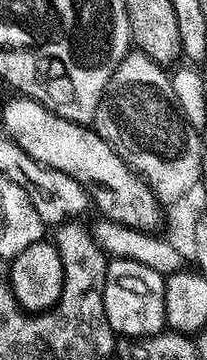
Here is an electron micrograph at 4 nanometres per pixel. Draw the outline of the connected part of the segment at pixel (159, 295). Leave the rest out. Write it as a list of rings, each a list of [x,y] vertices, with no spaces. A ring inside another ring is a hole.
[[[111,259],[106,265],[104,282],[104,310],[112,330],[122,338],[155,336],[166,328],[164,294],[166,282],[156,270],[148,270],[140,262]]]

